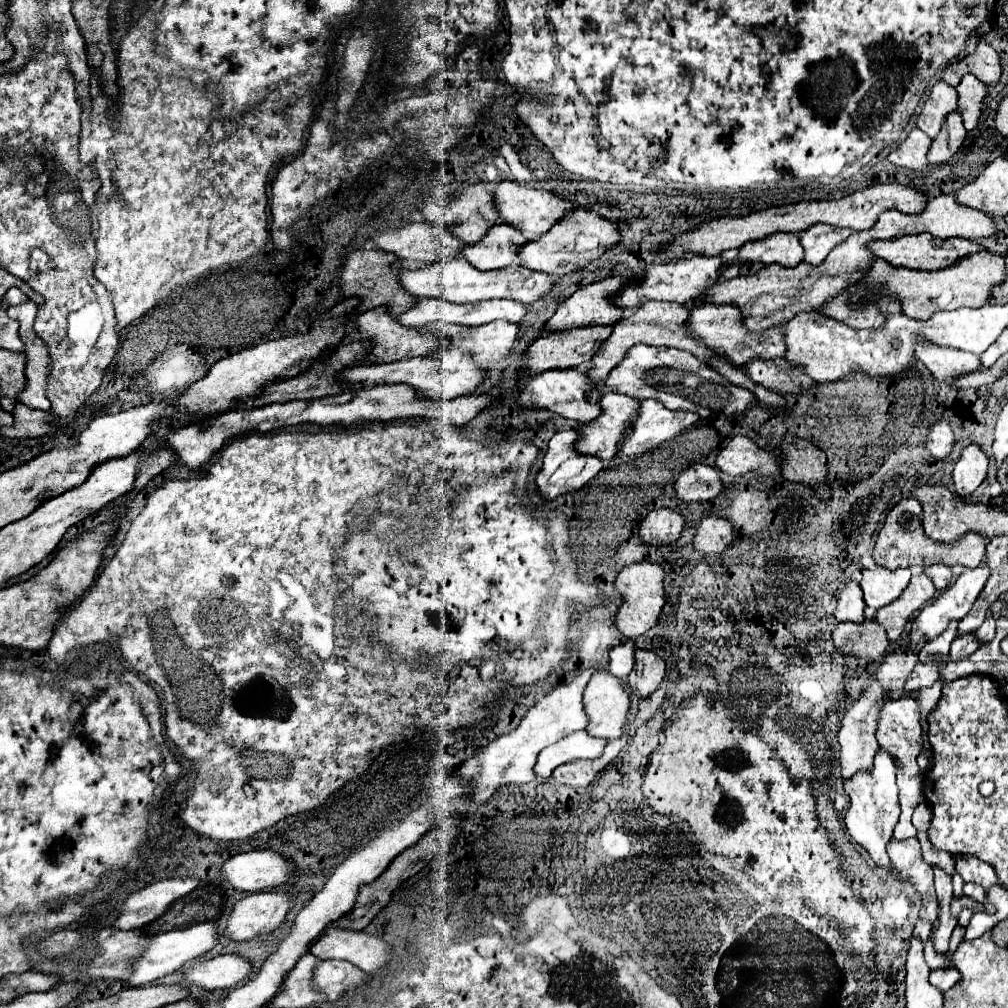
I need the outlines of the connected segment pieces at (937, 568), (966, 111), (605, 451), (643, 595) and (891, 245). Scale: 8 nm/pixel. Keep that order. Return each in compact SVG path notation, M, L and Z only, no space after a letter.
M932 565L932 567L926 567L926 569L924 569L924 573L928 573L928 575L932 577L934 587L936 587L938 591L946 589L946 587L948 587L948 583L952 581L952 577L954 577L954 571L952 571L952 569L948 569L946 565Z
M964 75L956 91L958 91L958 113L962 115L964 127L970 131L978 125L982 99L986 95L986 85L972 75Z
M604 393L600 397L600 417L588 425L574 427L578 433L574 449L584 455L596 455L600 459L614 459L620 433L628 421L636 415L640 403L620 393Z
M634 563L624 567L618 573L614 587L622 597L622 605L618 607L618 613L616 613L616 627L628 639L636 639L638 635L644 635L652 625L656 625L664 605L662 577L664 577L664 569L662 565L656 565L656 563Z
M920 233L920 235L908 235L908 237L898 237L894 241L872 241L872 245L868 245L868 249L872 249L872 253L876 253L876 257L882 257L884 261L896 265L896 267L908 267L908 269L928 269L928 271L936 271L936 269L944 269L948 265L952 265L956 259L966 257L970 253L982 251L980 245L976 245L974 241L968 239L938 239L932 237L930 233Z

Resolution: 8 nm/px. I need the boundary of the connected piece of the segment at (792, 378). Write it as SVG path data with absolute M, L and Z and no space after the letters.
M752 359L744 365L744 371L746 375L758 383L758 385L764 385L768 389L774 389L782 395L786 393L800 393L802 389L808 389L814 381L800 373L800 369L794 369L794 367L788 367L788 363L782 359Z

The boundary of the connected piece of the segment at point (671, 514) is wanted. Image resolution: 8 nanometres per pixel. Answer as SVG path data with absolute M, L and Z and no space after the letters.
M654 509L640 523L640 539L646 545L666 545L680 537L684 517L674 509Z

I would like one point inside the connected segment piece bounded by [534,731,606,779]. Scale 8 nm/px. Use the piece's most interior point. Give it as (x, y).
(579, 745)

